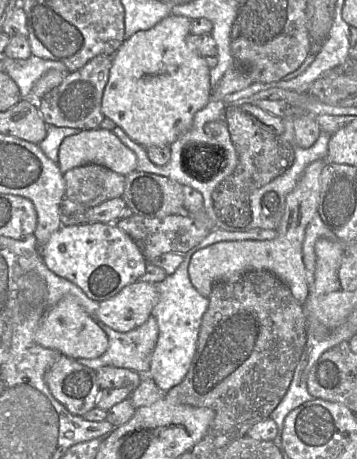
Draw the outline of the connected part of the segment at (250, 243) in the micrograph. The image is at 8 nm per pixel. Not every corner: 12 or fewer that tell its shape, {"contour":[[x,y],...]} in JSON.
{"contour":[[326,159],[310,163],[287,195],[277,236],[222,241],[196,251],[191,284],[269,271],[308,297],[302,248],[317,212]]}

